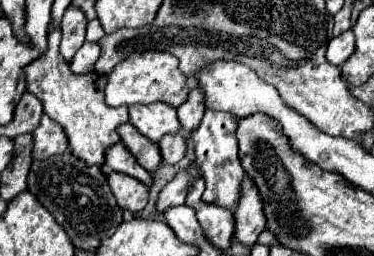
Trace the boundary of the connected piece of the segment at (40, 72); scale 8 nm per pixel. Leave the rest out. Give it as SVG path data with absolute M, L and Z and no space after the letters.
M49 29L49 49L45 55L25 67L27 91L43 103L43 113L55 119L67 131L71 153L89 165L101 167L105 163L107 147L121 141L115 133L119 123L129 121L128 107L109 107L104 101L105 77L95 70L87 75L73 75L69 63L59 53L61 31Z

